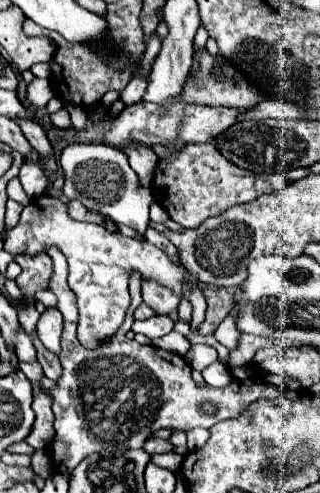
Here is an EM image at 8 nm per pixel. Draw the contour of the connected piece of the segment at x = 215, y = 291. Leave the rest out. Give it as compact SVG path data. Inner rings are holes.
M206 287L204 291L208 309L206 309L206 319L198 325L198 335L212 335L218 325L224 321L224 317L230 313L232 303L234 303L234 293L230 289L218 289L218 287Z

